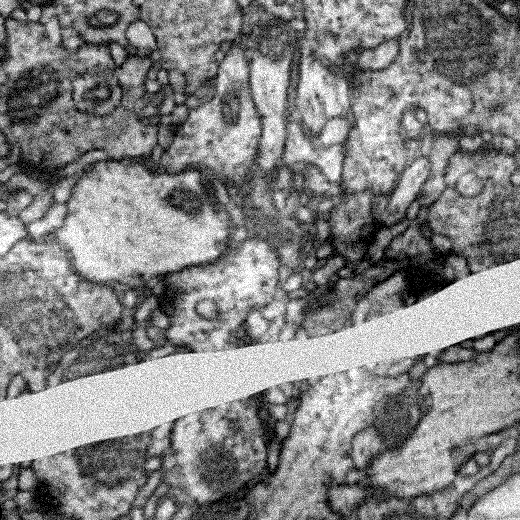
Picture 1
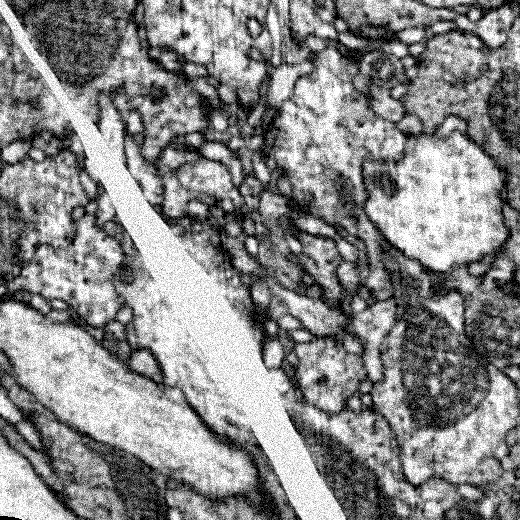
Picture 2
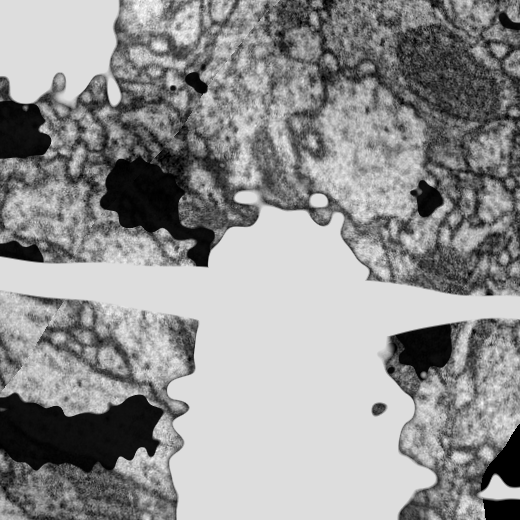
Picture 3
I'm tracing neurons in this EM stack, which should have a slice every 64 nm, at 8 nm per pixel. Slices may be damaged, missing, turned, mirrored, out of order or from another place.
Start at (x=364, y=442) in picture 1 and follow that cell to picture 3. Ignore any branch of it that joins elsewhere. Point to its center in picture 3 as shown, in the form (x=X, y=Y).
(x=108, y=360)

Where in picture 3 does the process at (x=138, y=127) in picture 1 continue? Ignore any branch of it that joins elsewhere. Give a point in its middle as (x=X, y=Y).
(x=449, y=79)

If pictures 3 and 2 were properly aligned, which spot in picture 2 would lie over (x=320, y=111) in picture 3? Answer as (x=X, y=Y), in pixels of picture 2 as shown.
(x=403, y=162)

